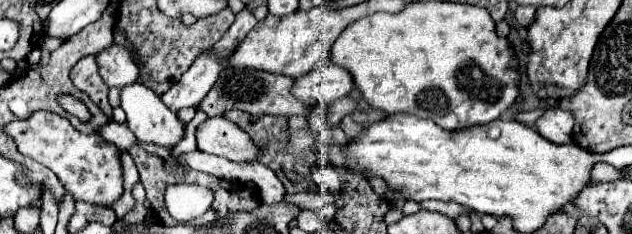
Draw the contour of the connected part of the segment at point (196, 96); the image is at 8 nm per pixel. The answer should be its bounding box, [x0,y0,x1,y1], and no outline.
[161,57,223,113]

